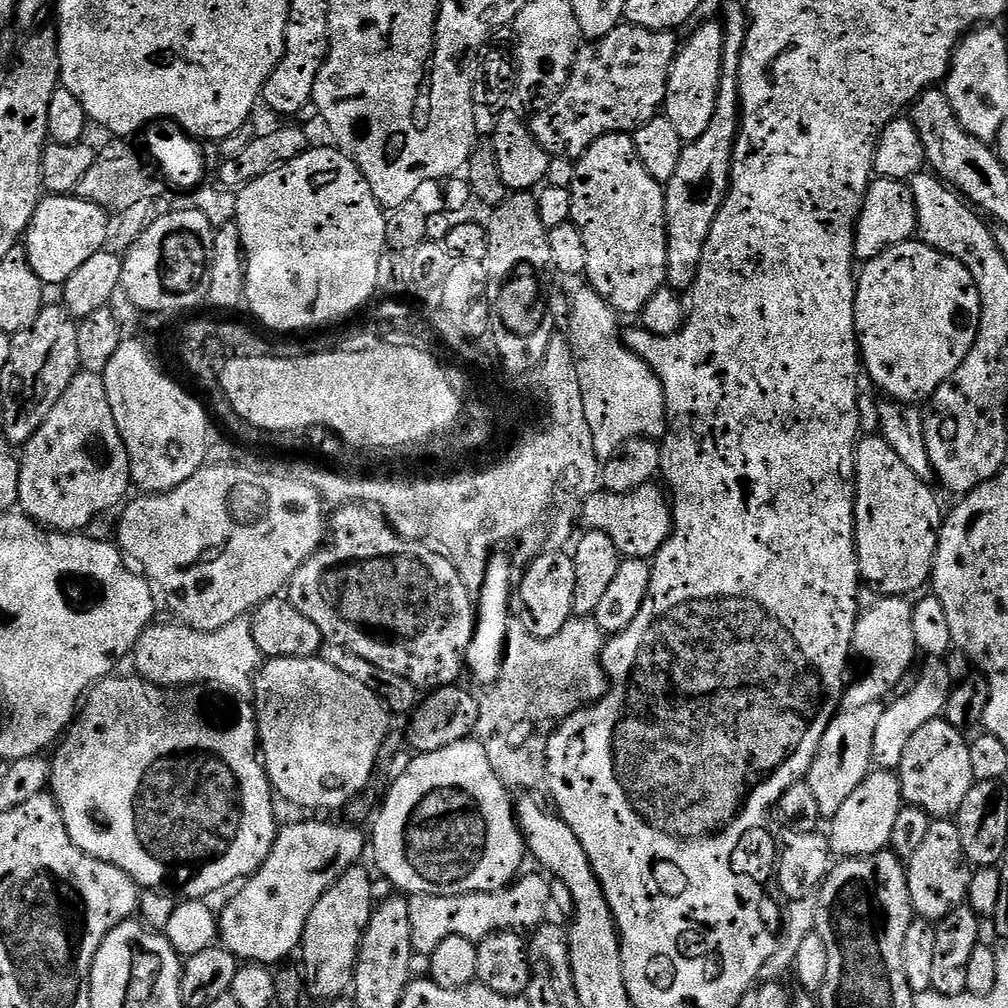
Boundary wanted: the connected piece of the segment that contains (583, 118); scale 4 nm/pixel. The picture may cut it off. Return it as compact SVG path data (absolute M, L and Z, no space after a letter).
M622 22L601 40L585 43L576 53L572 73L560 97L549 108L539 109L533 115L536 117L531 117L534 138L538 138L538 142L548 151L549 156L561 156L577 161L582 154L586 154L586 150L590 150L590 146L594 146L594 142L598 142L598 138L606 134L635 134L639 128L646 126L646 122L661 115L670 70L676 61L676 53L682 47L681 41L676 41L676 36L675 31L659 32Z

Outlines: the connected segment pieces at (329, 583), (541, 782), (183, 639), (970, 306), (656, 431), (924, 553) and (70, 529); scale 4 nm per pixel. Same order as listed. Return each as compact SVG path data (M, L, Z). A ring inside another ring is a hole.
M348 503L343 507L337 507L331 513L330 535L326 543L305 564L298 566L298 570L286 585L286 599L294 606L294 610L298 610L298 614L306 614L306 618L310 618L314 626L318 626L318 630L324 635L328 644L342 646L358 654L358 658L366 658L366 662L374 662L374 666L382 666L382 670L391 670L393 674L399 674L401 678L414 682L416 688L421 690L450 688L459 681L456 679L460 675L465 675L468 651L476 633L477 605L474 603L473 593L469 592L468 584L462 582L456 567L441 552L436 552L433 548L428 548L413 540L402 538L375 507L365 506L363 503Z
M573 615L571 620L562 626L558 634L541 640L535 635L529 634L525 640L509 639L504 653L504 665L496 683L487 689L488 692L480 700L480 713L476 723L475 735L481 744L484 745L486 754L490 758L490 766L494 766L494 772L498 774L501 781L511 784L524 776L525 791L536 794L545 793L549 786L548 770L548 744L553 733L558 729L559 724L567 716L581 708L581 701L576 701L576 683L588 683L588 700L595 702L607 694L609 678L604 670L604 645L606 633L600 629L600 623L595 618ZM528 760L545 760L542 768L534 772Z
M239 616L213 632L194 630L183 622L175 623L160 625L153 622L148 625L130 653L130 661L136 667L133 668L135 675L160 688L180 690L185 686L211 686L221 693L233 692L237 701L251 701L252 683L255 680L257 683L262 668L251 619Z
M919 239L907 240L904 244L899 244L893 248L888 248L881 256L875 256L872 260L863 265L864 269L859 269L856 281L856 301L854 302L854 322L856 323L856 341L860 344L860 358L863 371L881 388L885 397L898 400L901 404L915 405L917 402L927 401L929 396L938 390L942 382L949 380L962 366L962 362L970 354L970 350L976 341L976 335L980 329L980 295L978 286L974 286L974 278L970 278L970 270L962 262L950 258L945 252L934 250L929 244L921 244Z
M583 286L570 296L570 311L566 316L566 333L573 348L573 358L578 368L579 385L582 386L583 405L586 406L590 434L594 434L594 454L606 462L628 440L639 436L663 438L668 434L668 403L664 397L664 383L656 376L655 370L638 354L629 350L622 339L622 327L616 319L615 308L607 304L591 286Z
M879 434L872 436L865 435L860 443L856 445L856 562L860 565L860 579L865 585L868 584L880 596L903 596L911 597L911 592L919 593L920 587L929 583L932 575L932 564L936 560L936 547L940 541L940 526L942 523L942 511L940 512L940 504L936 501L936 496L932 493L933 485L927 480L918 478L918 474L914 474L914 470L910 470L910 466L906 466L906 462L902 462L902 458L898 458L898 454L894 454L894 449L888 445Z
M81 370L76 373L70 386L66 386L66 394L58 398L54 410L46 414L46 422L38 426L34 438L23 445L21 452L24 453L18 456L19 511L48 530L76 534L87 529L88 523L98 518L98 514L113 511L125 499L123 496L127 494L128 488L133 487L126 442L122 442L122 434L118 434L118 422L114 422L114 410L110 410L110 398L106 398L104 377L98 372Z

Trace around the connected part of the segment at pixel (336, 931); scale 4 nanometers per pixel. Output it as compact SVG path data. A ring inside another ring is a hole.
M364 866L347 868L334 882L334 886L322 894L318 906L310 910L299 951L304 952L302 976L306 981L307 995L312 995L316 1000L331 1002L341 999L347 993L344 991L353 987L362 938L378 903L378 897L372 889L374 876L369 872Z

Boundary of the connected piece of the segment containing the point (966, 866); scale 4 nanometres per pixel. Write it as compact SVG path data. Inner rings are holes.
M936 818L930 826L930 834L918 850L906 862L908 889L913 913L921 920L939 922L967 901L970 878L974 871L962 850L962 834L955 819Z

